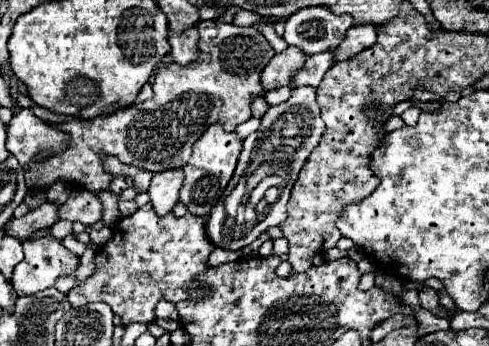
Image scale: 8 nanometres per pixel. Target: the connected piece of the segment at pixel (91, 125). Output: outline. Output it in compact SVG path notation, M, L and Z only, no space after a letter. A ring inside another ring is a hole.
M208 20L200 22L200 32L200 58L190 66L174 62L160 68L152 100L118 110L110 116L92 120L68 118L54 124L62 132L69 133L67 150L46 160L34 160L40 162L36 170L24 170L28 190L48 190L56 180L64 180L72 187L109 191L114 176L104 168L106 156L116 156L122 164L150 172L182 168L192 154L194 142L210 124L220 120L226 132L234 132L238 124L246 122L252 116L252 98L266 94L260 84L260 72L276 52L256 28L238 28L234 24Z

